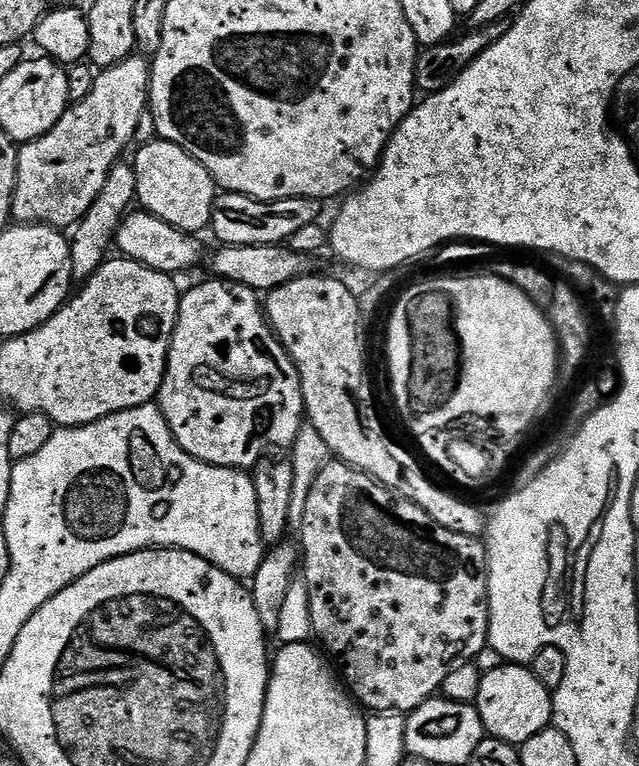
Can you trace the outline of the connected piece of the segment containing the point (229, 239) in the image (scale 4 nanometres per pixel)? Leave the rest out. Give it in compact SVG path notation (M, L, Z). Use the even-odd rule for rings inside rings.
M221 191L212 207L210 232L220 239L221 245L278 244L283 245L302 226L310 226L321 219L321 201L306 198L289 200L255 200L237 192Z

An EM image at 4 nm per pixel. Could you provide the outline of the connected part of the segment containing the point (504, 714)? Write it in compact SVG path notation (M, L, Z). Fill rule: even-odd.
M511 662L499 666L481 675L474 703L491 739L519 746L552 724L553 693L534 678L531 667Z

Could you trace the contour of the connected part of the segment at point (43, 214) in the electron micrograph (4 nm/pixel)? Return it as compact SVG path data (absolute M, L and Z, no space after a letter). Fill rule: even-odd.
M133 54L118 62L113 68L103 69L95 77L93 89L82 101L73 103L62 118L44 136L19 145L18 178L12 199L12 220L22 224L46 224L57 230L68 230L80 223L90 210L98 190L106 186L110 170L121 159L124 147L136 136L140 119L145 119L149 107L148 90L152 82L149 61L143 55Z

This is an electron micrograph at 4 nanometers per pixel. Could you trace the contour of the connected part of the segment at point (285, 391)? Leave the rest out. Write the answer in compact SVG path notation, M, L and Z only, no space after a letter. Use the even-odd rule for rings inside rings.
M208 278L205 284L200 284L197 288L192 288L189 292L185 291L181 295L180 313L176 319L176 329L170 342L168 368L164 372L164 381L160 387L158 407L160 413L166 418L166 422L172 431L172 437L176 439L178 446L182 446L182 450L186 450L186 454L190 454L207 464L222 466L223 468L251 470L255 468L259 460L265 459L271 453L268 452L271 448L291 449L298 430L303 428L306 423L300 375L294 366L294 362L289 358L288 352L281 346L280 339L272 333L272 327L270 327L264 315L261 297L251 288L241 284L231 284L229 280Z

